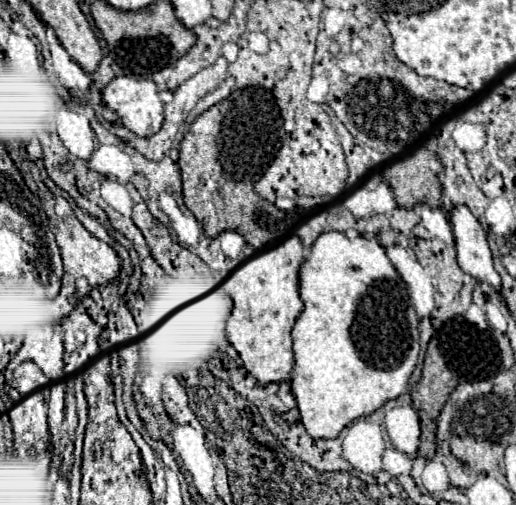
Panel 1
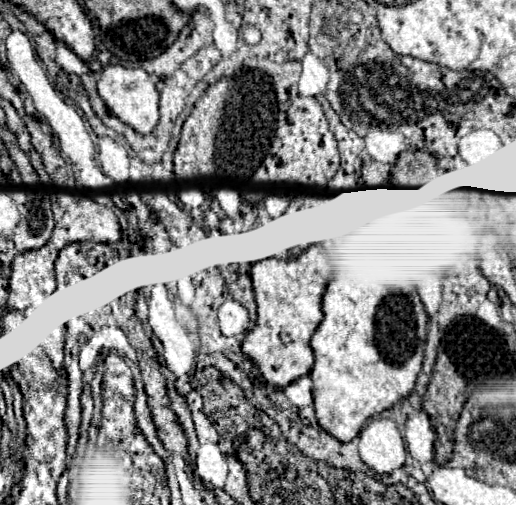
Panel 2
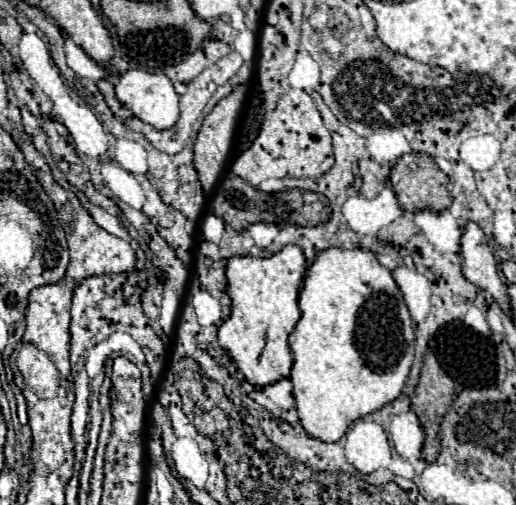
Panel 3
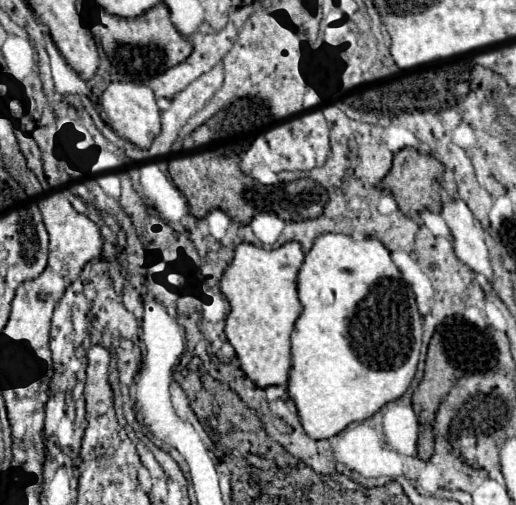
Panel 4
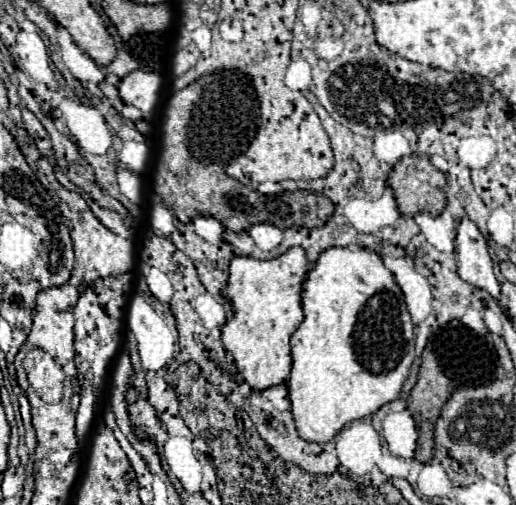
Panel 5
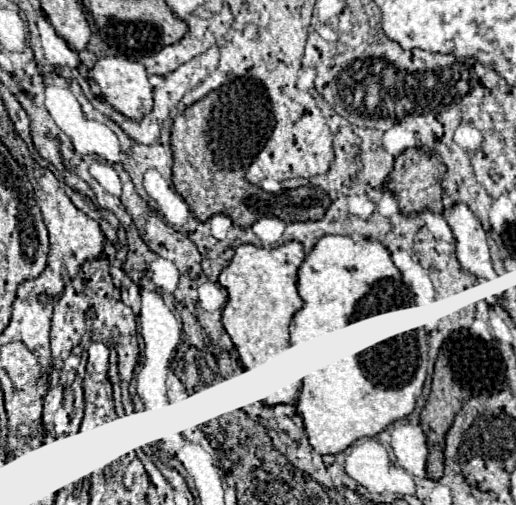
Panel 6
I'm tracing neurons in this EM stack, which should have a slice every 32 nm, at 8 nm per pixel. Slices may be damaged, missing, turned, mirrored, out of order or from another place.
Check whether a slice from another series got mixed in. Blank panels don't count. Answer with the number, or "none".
none

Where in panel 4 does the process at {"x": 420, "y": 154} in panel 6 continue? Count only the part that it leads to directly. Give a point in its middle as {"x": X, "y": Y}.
{"x": 415, "y": 180}

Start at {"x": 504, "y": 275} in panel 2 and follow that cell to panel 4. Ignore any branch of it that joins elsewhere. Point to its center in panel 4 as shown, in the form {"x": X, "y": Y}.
{"x": 468, "y": 235}

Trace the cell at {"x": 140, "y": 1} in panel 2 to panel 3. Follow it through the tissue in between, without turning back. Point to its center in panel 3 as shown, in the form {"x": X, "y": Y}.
{"x": 161, "y": 33}

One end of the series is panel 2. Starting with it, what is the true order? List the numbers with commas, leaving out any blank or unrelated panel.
2, 3, 5, 1, 6, 4

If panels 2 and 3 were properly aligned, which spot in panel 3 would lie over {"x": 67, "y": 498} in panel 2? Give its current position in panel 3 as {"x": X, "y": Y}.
{"x": 78, "y": 502}

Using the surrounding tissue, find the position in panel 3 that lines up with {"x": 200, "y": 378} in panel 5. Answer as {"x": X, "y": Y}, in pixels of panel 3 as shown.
{"x": 199, "y": 377}

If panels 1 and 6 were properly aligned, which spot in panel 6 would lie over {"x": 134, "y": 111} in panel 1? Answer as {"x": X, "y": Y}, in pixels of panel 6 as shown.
{"x": 125, "y": 92}

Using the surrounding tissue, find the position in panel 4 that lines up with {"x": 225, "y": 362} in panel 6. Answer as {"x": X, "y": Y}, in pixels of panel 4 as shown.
{"x": 228, "y": 370}

